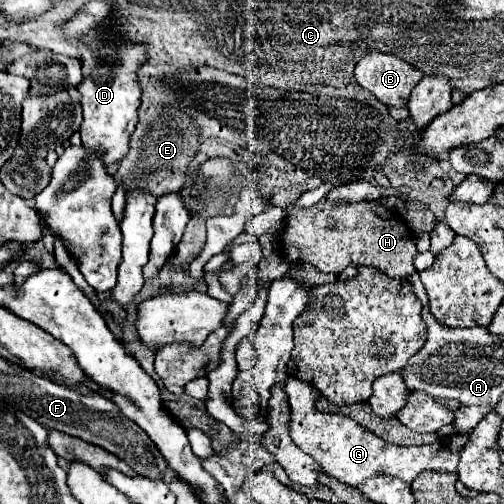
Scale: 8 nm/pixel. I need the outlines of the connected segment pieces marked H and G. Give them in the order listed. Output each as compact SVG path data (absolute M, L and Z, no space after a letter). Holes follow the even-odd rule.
M276 189L272 193L272 205L288 209L284 217L284 231L276 243L276 251L292 263L310 263L322 273L342 273L350 263L364 263L380 269L392 279L408 279L414 269L414 257L418 253L414 245L414 233L404 223L402 215L386 209L380 201L352 201L352 203L328 203L320 201L308 209L294 207L302 189ZM334 217L336 227L328 229L326 219Z
M290 377L286 381L286 393L290 401L290 437L292 441L308 455L312 455L328 475L336 477L342 483L348 483L356 487L360 481L364 481L368 475L392 475L400 477L406 483L412 483L414 477L422 471L436 471L436 473L452 473L456 475L458 469L458 457L464 445L470 439L470 433L464 435L450 435L440 437L430 445L422 447L400 447L386 443L384 439L376 437L368 429L360 427L350 417L344 417L340 413L320 413L314 407L314 387L308 383L302 383L296 377Z

